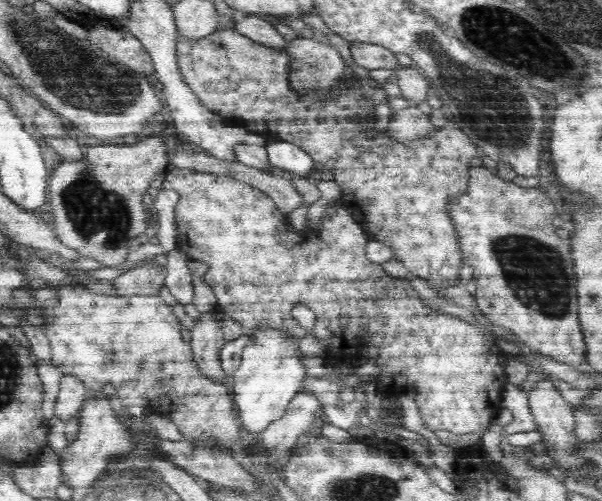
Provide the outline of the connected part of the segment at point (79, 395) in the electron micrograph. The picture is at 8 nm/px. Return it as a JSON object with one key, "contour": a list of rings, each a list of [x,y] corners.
{"contour":[[[71,375],[60,379],[57,403],[53,405],[55,417],[63,421],[75,416],[87,401],[88,391],[85,384]]]}

